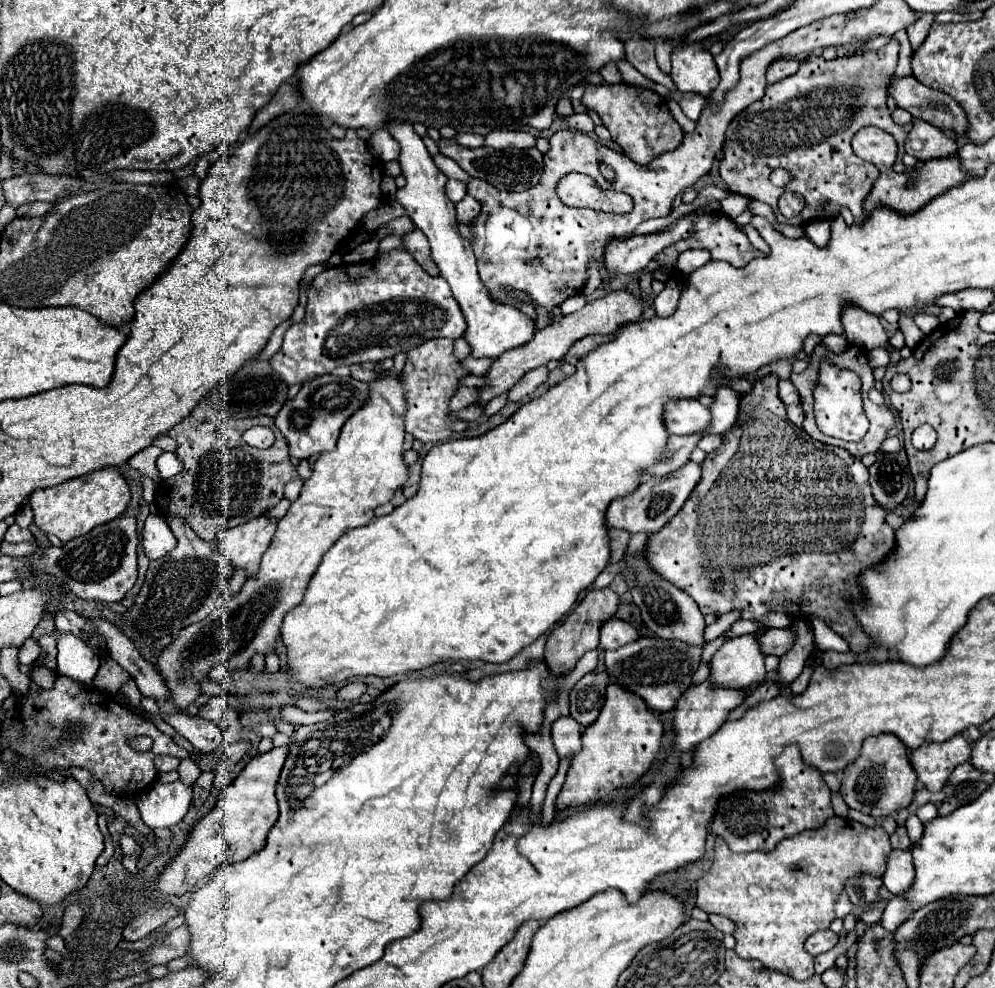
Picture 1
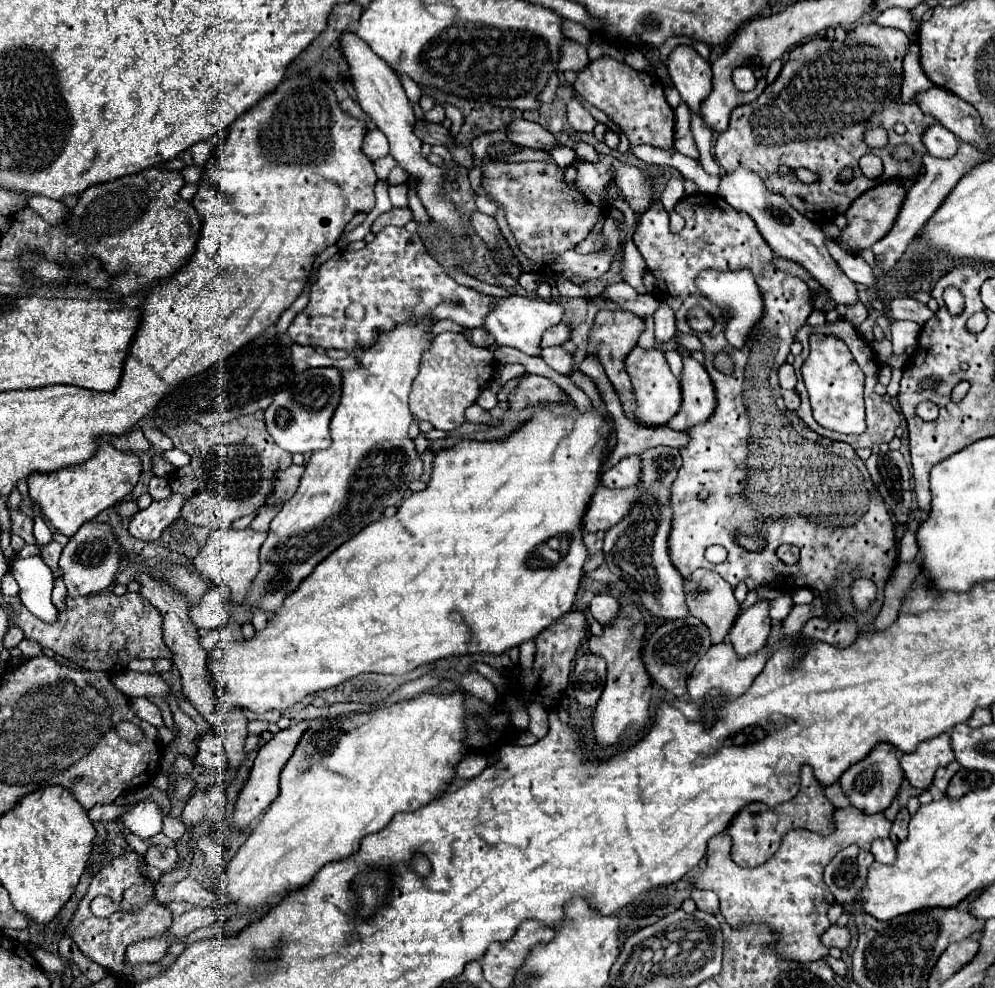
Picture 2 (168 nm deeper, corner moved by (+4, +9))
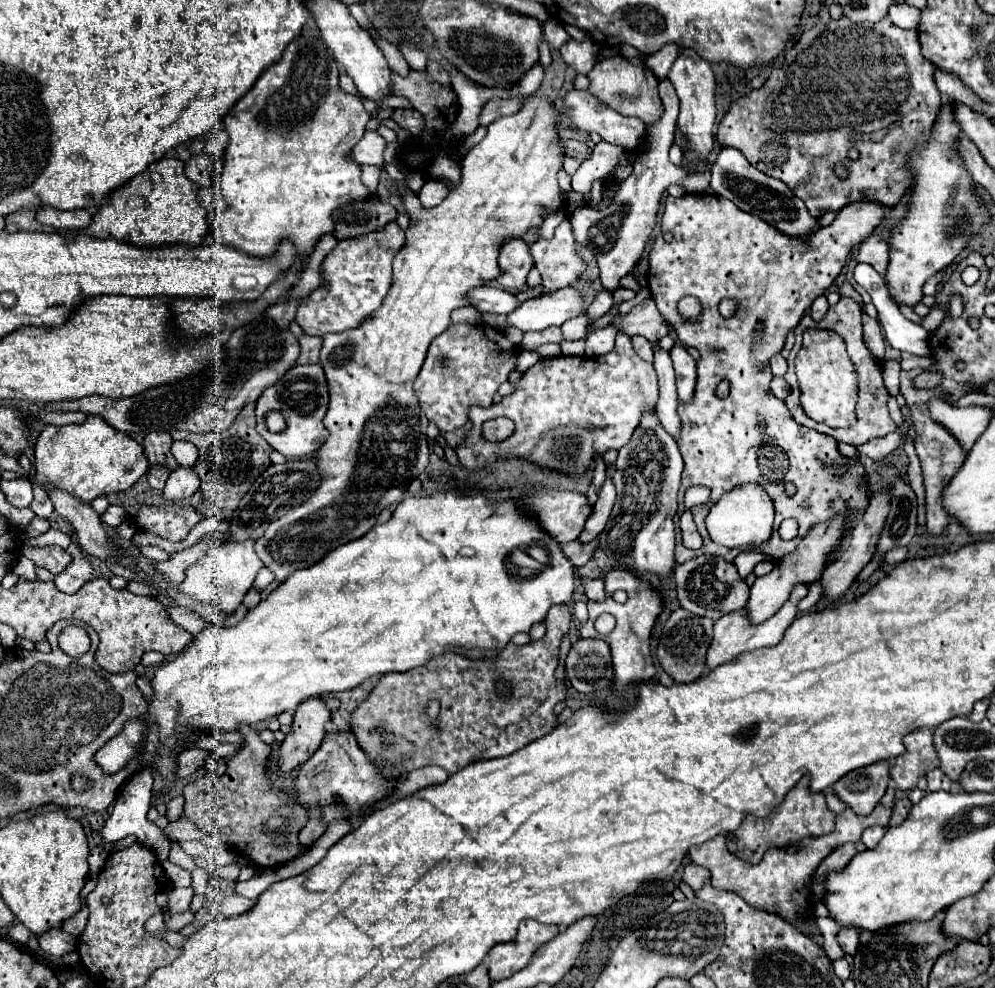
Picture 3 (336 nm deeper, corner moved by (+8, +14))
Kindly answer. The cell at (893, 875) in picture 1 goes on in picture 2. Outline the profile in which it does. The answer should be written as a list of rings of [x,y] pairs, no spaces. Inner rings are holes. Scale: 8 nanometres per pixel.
[[[874,839],[872,847],[870,847],[870,853],[880,863],[892,863],[896,859],[896,847],[890,839]]]

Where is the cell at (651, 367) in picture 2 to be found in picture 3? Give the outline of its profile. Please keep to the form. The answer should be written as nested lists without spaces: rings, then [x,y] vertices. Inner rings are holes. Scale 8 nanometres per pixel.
[[[618,334],[616,346],[612,352],[602,356],[558,356],[558,358],[542,358],[532,368],[528,368],[522,378],[516,382],[514,392],[504,396],[498,404],[492,406],[472,406],[468,410],[468,420],[472,422],[472,430],[468,432],[466,444],[462,444],[456,454],[458,460],[466,468],[486,466],[490,460],[496,460],[498,454],[512,454],[530,462],[540,464],[542,468],[552,468],[558,472],[566,472],[570,476],[582,476],[590,466],[594,452],[604,454],[614,448],[620,450],[634,430],[640,426],[640,418],[644,412],[654,412],[658,404],[658,378],[652,362],[642,360],[630,342],[630,336]],[[506,416],[516,424],[512,436],[502,442],[488,442],[482,436],[482,424],[494,418]]]

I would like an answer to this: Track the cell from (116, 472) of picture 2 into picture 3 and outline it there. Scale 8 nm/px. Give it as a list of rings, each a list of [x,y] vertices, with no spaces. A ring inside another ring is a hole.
[[[90,416],[84,424],[46,426],[36,440],[36,484],[48,490],[66,490],[84,504],[98,496],[128,490],[142,474],[148,472],[148,460],[138,442],[128,434],[114,430],[102,418]]]

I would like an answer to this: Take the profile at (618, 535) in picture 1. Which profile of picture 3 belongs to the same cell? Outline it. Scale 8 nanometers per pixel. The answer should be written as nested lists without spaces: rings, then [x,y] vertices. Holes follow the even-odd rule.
[[[572,540],[572,542],[566,542],[562,546],[564,554],[574,562],[576,568],[584,566],[594,556],[596,548],[598,548],[598,540],[592,540],[592,542],[586,542],[586,544],[580,542],[580,540]]]

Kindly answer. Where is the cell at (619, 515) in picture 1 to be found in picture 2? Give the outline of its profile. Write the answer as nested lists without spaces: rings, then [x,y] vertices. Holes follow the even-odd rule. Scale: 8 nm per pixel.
[[[596,487],[592,499],[588,503],[588,511],[582,519],[584,533],[592,531],[608,531],[614,523],[618,523],[632,509],[638,497],[638,487],[628,489],[606,489]]]

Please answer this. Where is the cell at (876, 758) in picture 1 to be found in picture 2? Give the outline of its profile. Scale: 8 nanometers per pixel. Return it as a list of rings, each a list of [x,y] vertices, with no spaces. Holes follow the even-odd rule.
[[[880,743],[866,759],[852,765],[840,777],[840,787],[856,809],[864,811],[866,815],[874,815],[874,813],[882,813],[884,809],[888,809],[888,805],[896,797],[902,781],[904,781],[904,773],[902,773],[900,761],[896,757],[896,749],[888,743]]]

